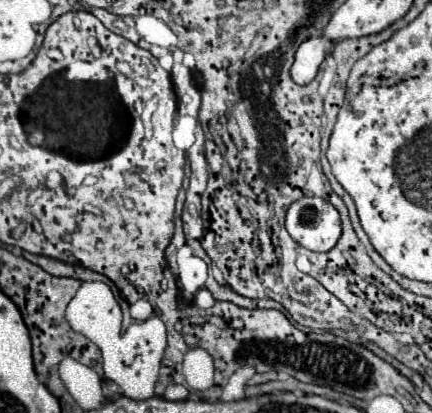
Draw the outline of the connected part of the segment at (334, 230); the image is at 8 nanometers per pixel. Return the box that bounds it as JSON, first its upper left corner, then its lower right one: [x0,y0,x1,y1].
[285,197,341,251]

